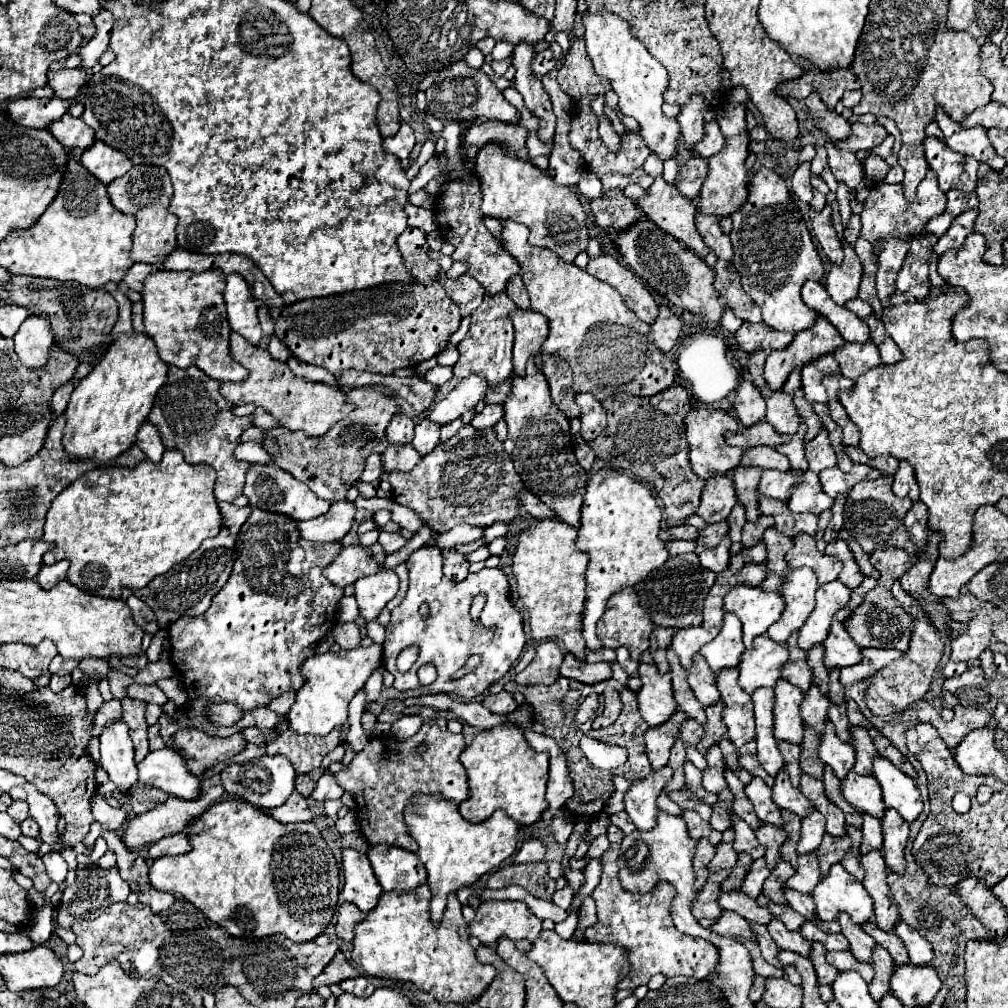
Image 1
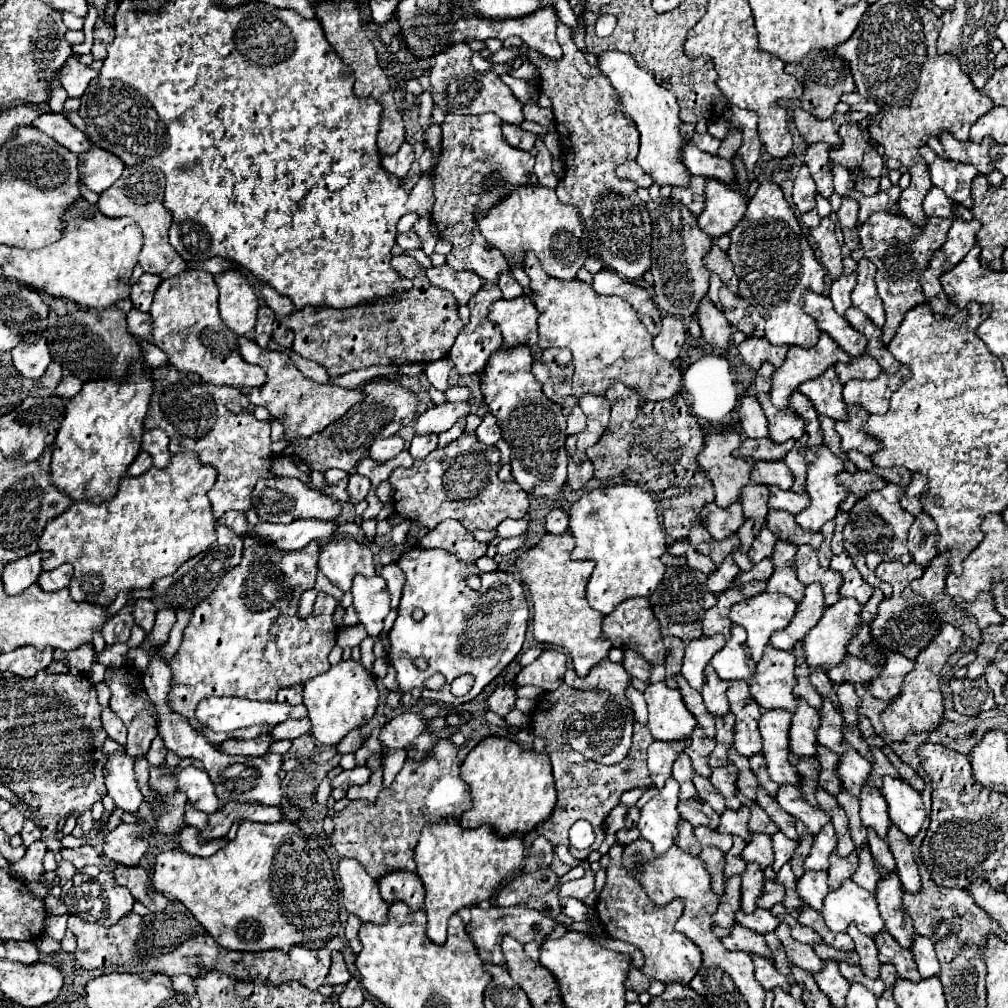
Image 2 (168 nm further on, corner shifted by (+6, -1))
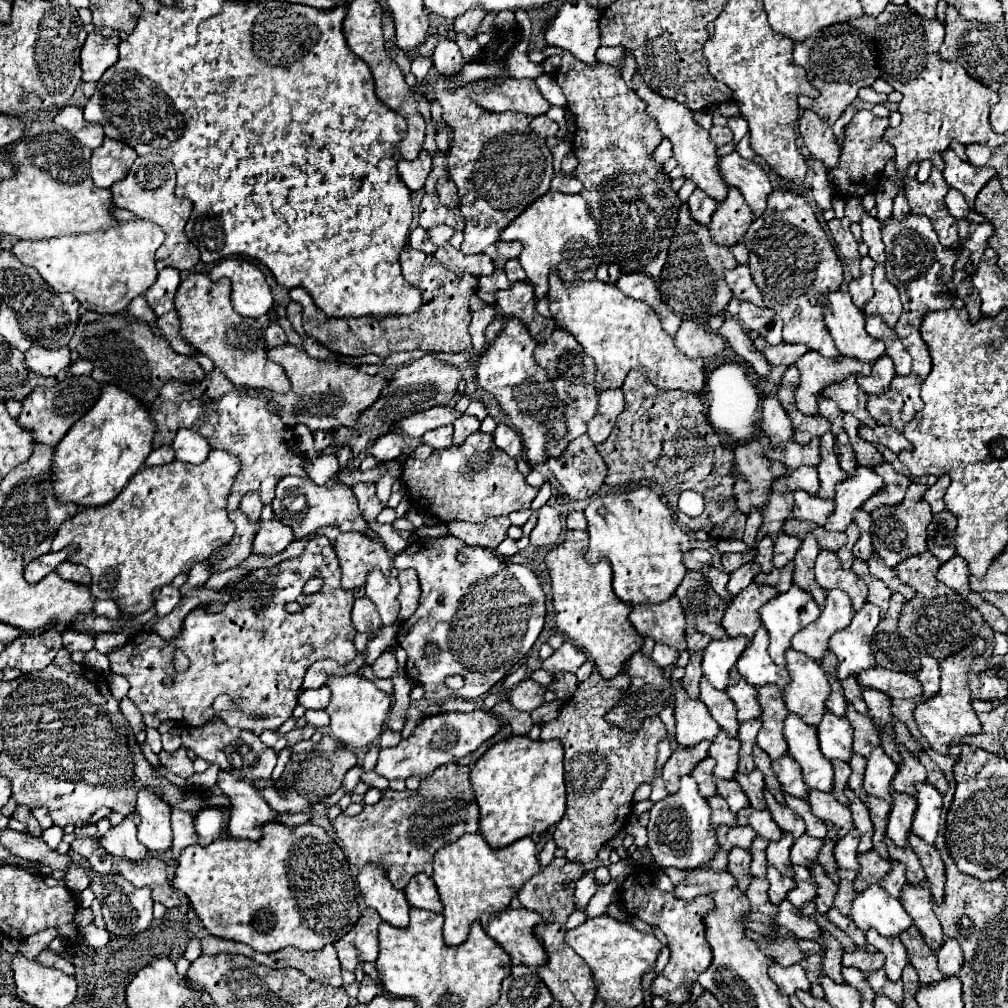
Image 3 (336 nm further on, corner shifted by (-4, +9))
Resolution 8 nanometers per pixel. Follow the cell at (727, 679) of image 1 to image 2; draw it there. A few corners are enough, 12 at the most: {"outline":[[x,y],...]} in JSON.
{"outline":[[746,680],[728,692],[736,716],[734,748],[750,758],[762,752],[762,708]]}

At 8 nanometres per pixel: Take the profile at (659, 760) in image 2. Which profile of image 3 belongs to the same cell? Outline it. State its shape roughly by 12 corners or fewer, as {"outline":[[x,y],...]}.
{"outline":[[710,742],[678,746],[664,764],[662,780],[674,794],[678,780],[708,756]]}

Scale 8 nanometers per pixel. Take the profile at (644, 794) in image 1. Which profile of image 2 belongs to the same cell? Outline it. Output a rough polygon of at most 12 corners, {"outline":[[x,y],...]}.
{"outline":[[680,784],[666,786],[642,808],[638,828],[662,856],[676,844]]}

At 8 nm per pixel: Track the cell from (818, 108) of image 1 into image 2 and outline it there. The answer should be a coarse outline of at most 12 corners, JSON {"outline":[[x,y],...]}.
{"outline":[[802,108],[792,122],[806,144],[840,144],[832,120],[816,120]]}

